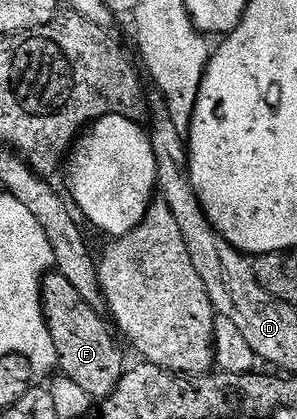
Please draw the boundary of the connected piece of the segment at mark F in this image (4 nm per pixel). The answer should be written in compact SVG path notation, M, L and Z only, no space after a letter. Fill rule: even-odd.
M48 272L43 277L41 301L43 319L47 322L49 336L53 336L53 348L57 348L58 369L63 370L66 381L78 384L93 400L108 398L113 388L117 388L125 369L123 350L115 343L116 335L108 319L81 300L81 292L58 272Z

